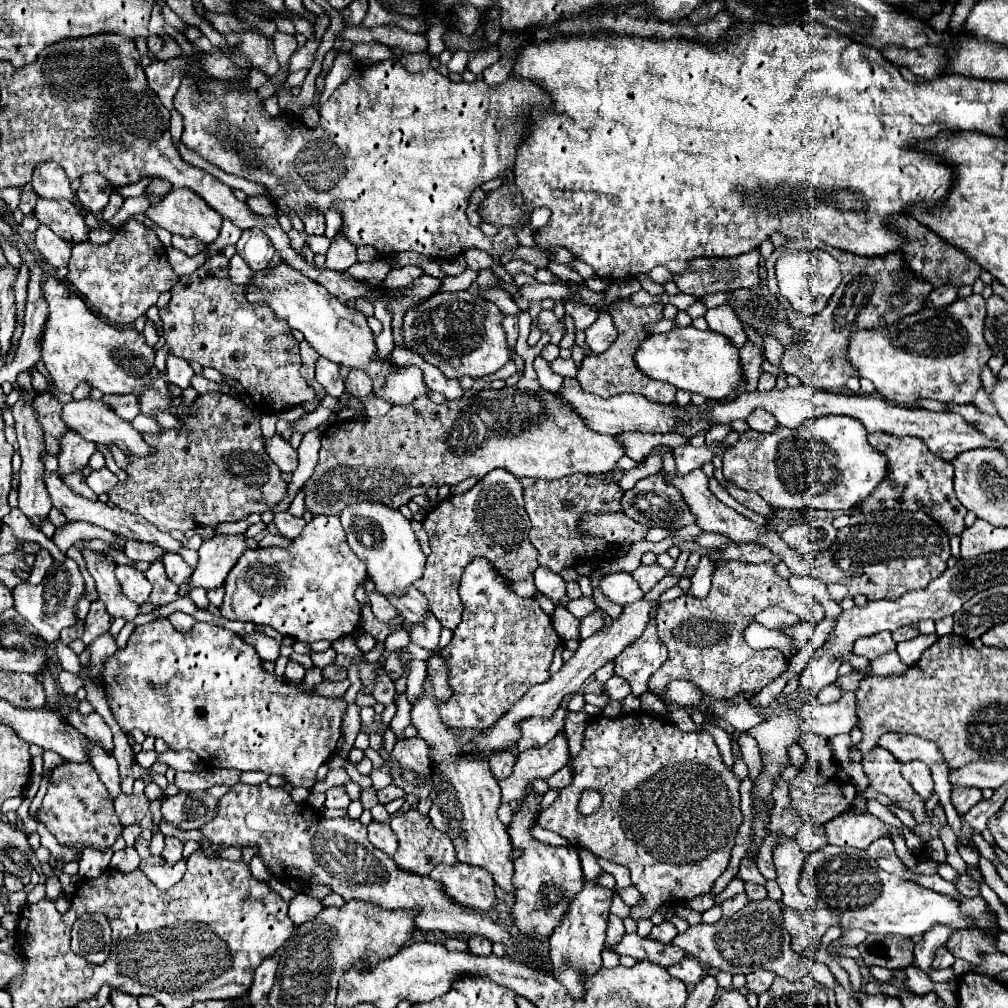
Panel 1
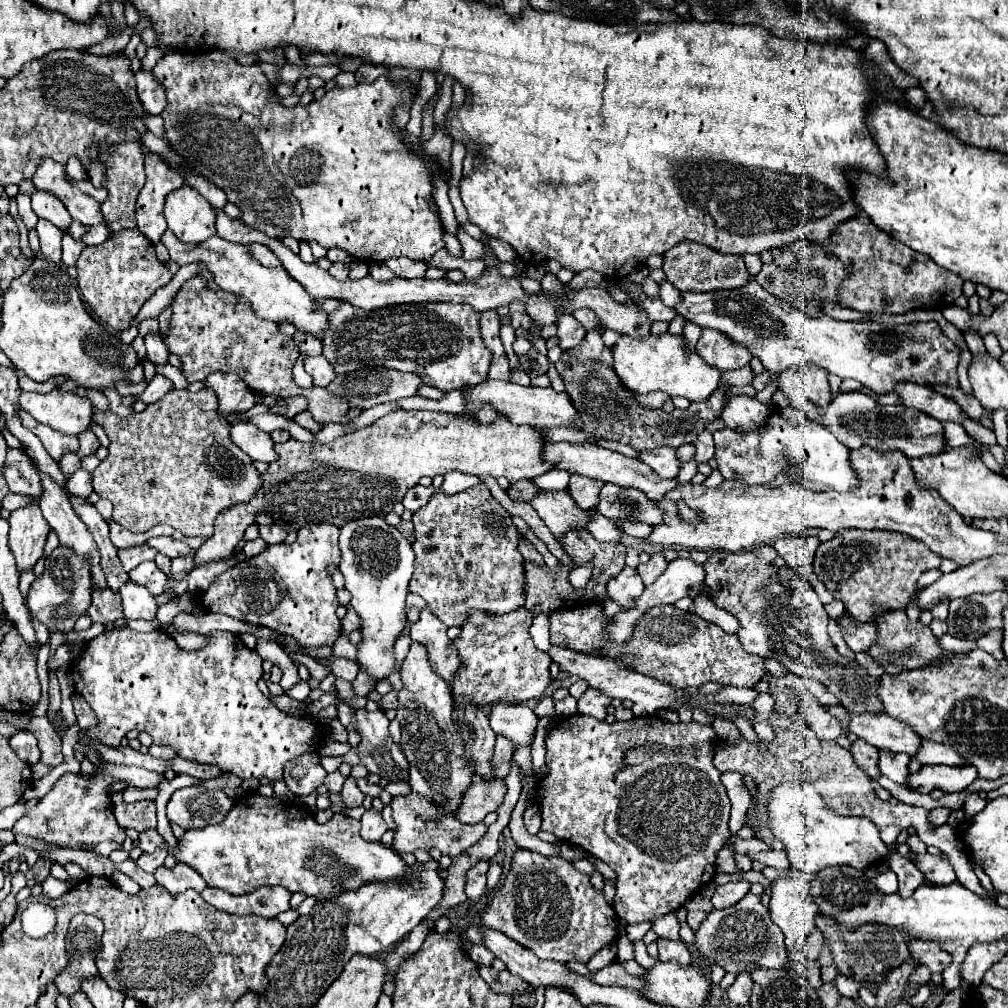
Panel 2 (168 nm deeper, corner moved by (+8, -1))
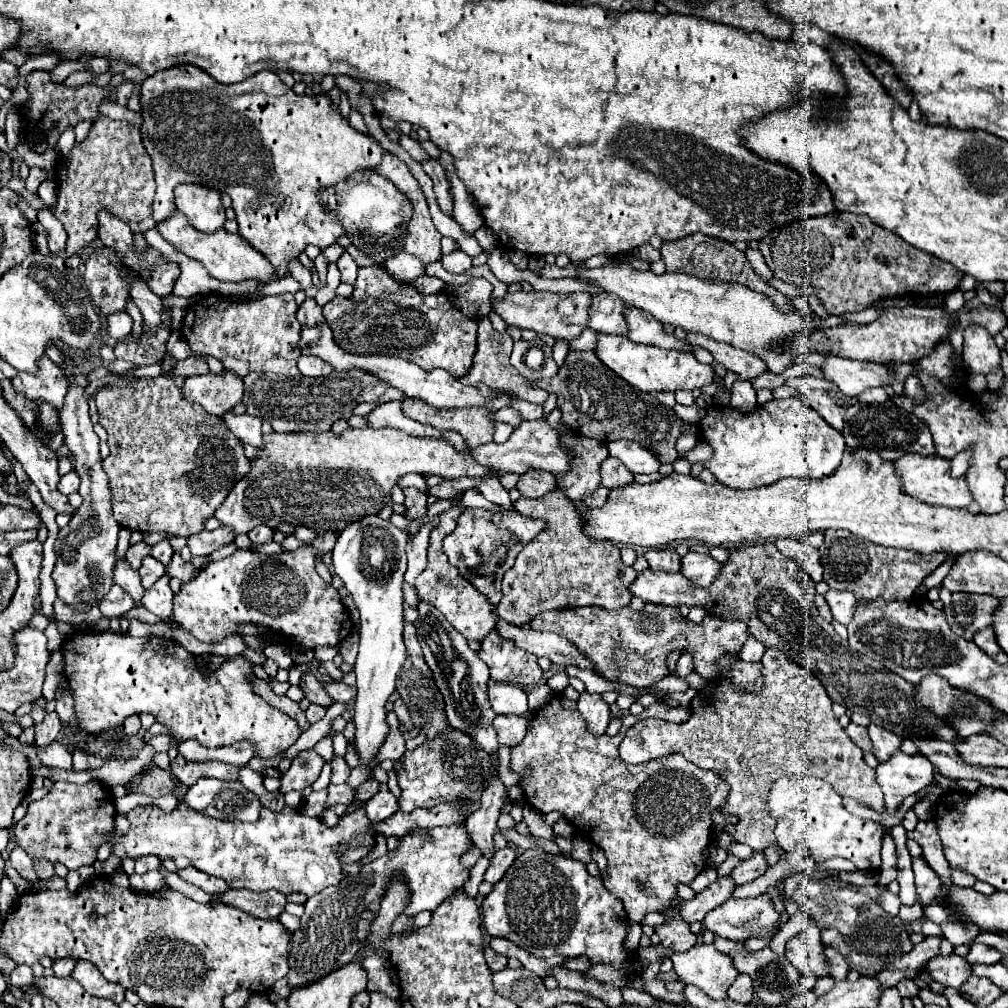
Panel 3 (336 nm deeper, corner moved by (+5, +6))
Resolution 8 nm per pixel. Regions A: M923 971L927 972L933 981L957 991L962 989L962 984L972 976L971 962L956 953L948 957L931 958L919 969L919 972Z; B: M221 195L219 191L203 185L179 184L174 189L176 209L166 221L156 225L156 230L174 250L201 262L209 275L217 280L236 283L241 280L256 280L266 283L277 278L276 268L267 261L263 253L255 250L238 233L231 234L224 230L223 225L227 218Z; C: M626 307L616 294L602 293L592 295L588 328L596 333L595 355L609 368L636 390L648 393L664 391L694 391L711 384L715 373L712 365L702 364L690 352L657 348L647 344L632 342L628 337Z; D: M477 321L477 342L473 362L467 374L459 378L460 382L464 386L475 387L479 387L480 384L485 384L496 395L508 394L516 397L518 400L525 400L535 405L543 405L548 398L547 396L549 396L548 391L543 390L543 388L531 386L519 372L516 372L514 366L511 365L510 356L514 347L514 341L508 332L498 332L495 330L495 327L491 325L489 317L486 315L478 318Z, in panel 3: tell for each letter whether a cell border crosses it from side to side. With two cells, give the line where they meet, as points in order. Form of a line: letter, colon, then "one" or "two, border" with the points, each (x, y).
A: one
B: two, border (176, 209), (201, 232), (213, 232), (216, 229), (222, 228)
C: two, border (596, 333), (600, 331), (627, 336)
D: one

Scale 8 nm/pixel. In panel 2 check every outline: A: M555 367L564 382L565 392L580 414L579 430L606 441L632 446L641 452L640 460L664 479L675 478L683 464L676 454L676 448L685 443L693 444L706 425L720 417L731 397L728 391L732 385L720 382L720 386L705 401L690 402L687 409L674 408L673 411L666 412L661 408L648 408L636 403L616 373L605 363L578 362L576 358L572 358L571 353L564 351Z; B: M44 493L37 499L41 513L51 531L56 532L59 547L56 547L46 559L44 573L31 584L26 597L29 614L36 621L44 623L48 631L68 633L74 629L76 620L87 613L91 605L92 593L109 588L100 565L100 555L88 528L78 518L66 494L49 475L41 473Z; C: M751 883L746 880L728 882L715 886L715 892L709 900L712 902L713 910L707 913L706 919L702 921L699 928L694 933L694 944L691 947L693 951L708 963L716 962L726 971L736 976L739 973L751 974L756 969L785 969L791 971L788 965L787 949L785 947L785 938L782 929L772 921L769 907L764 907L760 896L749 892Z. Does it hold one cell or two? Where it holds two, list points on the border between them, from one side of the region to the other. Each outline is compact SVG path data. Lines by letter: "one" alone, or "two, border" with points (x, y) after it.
A: two, border (675, 448), (664, 445), (640, 451)
B: two, border (59, 546), (69, 548), (87, 563), (91, 589), (93, 591)
C: two, border (748, 891), (737, 903), (725, 908), (713, 909)

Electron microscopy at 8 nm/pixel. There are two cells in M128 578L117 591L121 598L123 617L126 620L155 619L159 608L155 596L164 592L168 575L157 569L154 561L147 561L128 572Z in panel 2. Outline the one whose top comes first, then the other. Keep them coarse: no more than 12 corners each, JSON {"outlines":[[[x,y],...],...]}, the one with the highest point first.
{"outlines":[[[154,561],[141,563],[128,578],[155,596],[169,580]],[[128,580],[118,588],[126,620],[155,619],[155,595]]]}

